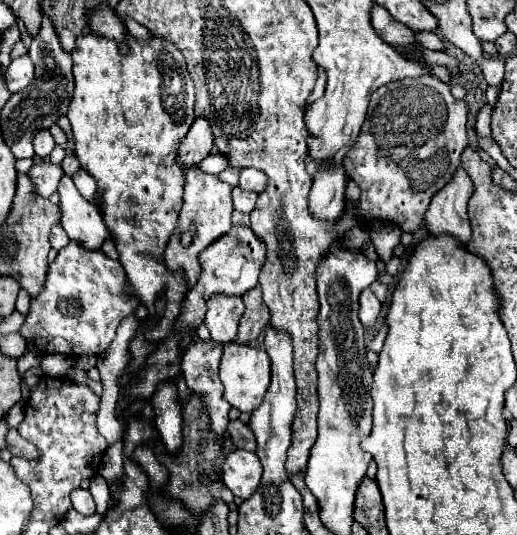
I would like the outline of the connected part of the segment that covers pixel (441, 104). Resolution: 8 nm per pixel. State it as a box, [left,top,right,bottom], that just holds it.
[344,76,468,232]

